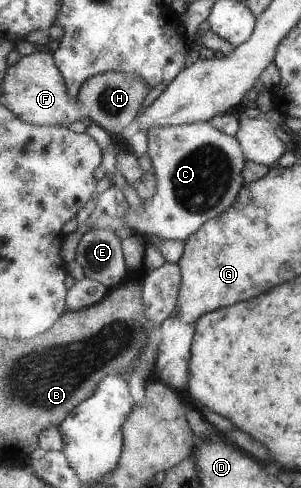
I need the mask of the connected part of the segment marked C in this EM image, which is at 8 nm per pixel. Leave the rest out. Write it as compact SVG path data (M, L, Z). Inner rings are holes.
M194 122L181 126L151 126L146 130L149 138L148 156L152 161L152 170L157 176L157 194L151 200L144 200L141 210L129 208L129 214L123 218L132 233L141 236L161 236L163 239L187 240L215 216L221 216L227 208L231 208L246 184L243 168L248 158L243 152L241 142L236 136L223 134L213 124Z

